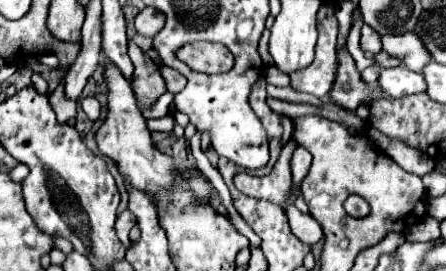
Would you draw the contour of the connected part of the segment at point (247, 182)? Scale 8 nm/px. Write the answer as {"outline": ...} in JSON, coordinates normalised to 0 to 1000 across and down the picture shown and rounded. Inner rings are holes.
{"outline":[[[652,509],[617,598],[608,642],[576,657],[554,635],[540,635],[527,649],[527,686],[536,708],[549,723],[567,731],[590,731],[603,738],[630,768],[643,768],[648,753],[661,753],[661,738],[675,723],[675,701],[657,679],[657,642],[652,642],[652,576],[666,546],[666,524]]]}

